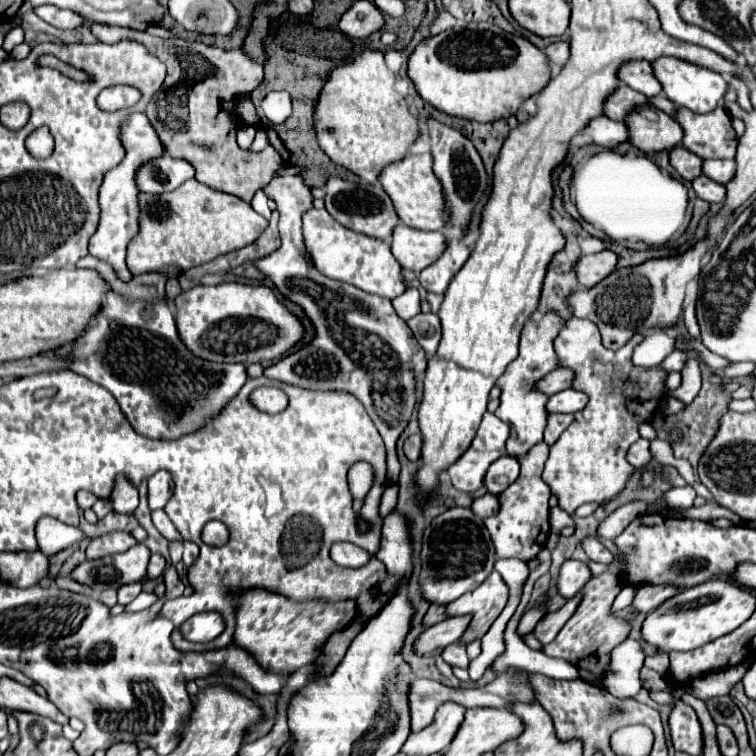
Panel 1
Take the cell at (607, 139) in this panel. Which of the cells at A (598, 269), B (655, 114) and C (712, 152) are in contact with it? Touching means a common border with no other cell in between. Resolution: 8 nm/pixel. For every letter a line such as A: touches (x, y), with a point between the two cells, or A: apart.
A: apart
B: touches (628, 130)
C: apart

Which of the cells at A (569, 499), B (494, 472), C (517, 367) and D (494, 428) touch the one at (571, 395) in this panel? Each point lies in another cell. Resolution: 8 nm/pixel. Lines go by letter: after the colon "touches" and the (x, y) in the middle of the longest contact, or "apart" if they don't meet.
A: touches (583, 392)
B: apart
C: touches (546, 404)
D: apart

